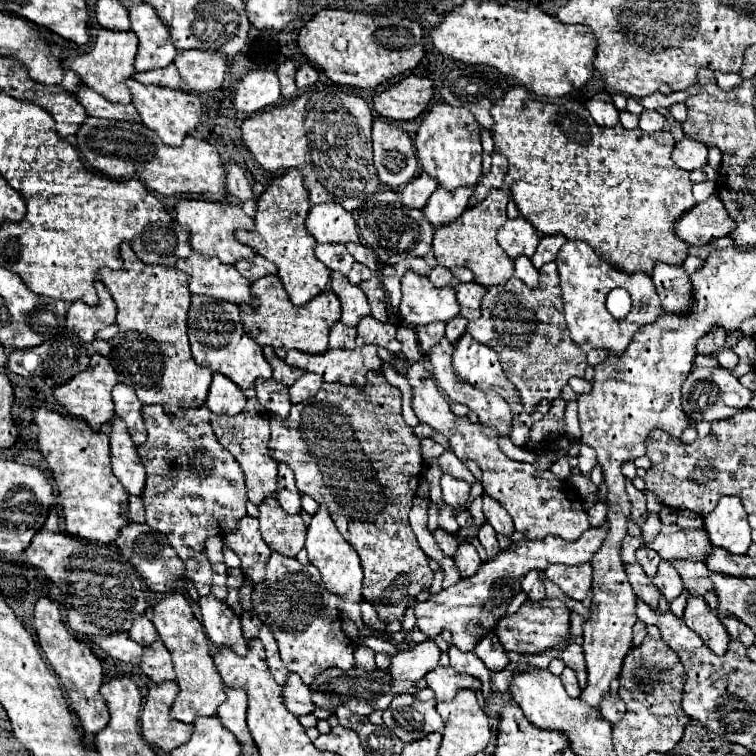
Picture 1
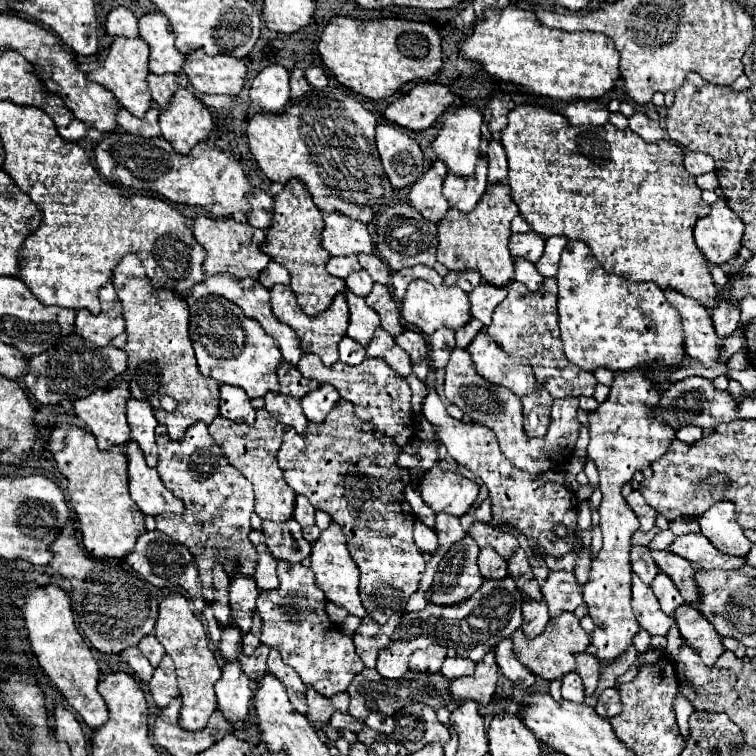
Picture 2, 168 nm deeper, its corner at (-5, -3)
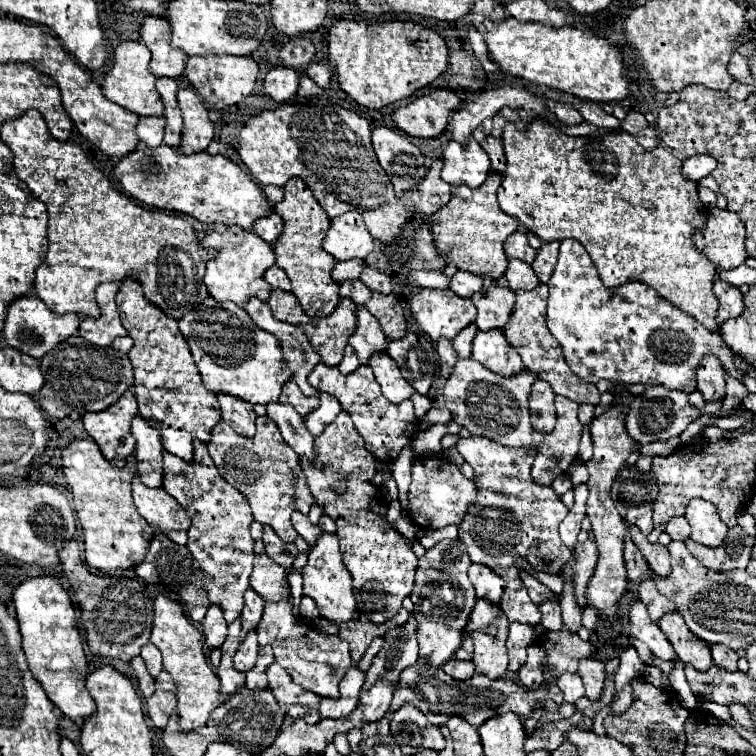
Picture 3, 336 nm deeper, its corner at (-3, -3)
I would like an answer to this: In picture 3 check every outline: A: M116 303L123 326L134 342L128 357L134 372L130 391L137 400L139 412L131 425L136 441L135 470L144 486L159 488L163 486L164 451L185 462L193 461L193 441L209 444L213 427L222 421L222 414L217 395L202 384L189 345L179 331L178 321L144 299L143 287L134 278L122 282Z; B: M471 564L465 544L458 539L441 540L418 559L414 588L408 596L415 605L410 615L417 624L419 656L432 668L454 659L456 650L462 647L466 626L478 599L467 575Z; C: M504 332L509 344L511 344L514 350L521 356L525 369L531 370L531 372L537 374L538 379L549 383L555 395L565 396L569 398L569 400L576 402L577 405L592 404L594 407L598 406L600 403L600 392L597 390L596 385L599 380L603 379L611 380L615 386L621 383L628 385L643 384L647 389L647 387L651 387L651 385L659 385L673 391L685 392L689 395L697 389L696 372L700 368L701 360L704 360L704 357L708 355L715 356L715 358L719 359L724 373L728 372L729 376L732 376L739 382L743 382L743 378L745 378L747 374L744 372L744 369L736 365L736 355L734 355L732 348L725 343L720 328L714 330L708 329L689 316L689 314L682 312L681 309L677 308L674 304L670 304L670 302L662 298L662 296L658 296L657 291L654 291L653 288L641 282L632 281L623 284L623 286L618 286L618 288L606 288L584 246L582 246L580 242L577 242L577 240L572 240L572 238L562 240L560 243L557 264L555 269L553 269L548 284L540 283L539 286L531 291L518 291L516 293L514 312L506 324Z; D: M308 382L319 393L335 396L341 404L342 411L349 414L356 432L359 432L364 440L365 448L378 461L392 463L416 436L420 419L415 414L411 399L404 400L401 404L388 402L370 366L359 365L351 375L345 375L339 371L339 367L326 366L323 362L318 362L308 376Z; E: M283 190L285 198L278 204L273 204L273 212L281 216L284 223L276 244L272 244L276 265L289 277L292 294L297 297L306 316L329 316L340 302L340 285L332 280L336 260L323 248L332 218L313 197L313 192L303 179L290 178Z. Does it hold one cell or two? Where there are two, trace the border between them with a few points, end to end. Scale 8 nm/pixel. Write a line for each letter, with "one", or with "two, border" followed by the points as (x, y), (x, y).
A: two, border (139, 415), (159, 430), (164, 450)
B: one
C: two, border (547, 284), (546, 326), (561, 348), (564, 360), (570, 370), (586, 382), (595, 385)
D: one
E: one

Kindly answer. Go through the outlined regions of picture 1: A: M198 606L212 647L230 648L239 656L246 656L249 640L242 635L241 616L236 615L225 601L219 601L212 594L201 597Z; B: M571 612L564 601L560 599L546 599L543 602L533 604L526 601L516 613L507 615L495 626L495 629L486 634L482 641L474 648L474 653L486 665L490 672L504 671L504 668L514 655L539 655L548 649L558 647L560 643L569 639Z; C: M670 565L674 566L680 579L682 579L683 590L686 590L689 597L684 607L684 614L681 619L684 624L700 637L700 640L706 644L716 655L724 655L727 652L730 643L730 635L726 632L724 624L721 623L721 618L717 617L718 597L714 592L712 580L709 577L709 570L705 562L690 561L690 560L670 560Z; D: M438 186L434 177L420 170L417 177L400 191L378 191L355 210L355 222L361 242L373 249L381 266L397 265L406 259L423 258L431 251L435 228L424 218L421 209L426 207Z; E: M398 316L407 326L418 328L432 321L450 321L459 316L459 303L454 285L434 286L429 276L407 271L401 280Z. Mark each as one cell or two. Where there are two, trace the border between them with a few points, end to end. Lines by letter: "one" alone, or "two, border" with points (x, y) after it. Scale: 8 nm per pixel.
A: one
B: two, border (493, 630), (501, 646), (510, 653)
C: two, border (689, 596), (701, 596), (715, 611)
D: two, border (400, 191), (399, 197), (406, 206), (420, 210)
E: one

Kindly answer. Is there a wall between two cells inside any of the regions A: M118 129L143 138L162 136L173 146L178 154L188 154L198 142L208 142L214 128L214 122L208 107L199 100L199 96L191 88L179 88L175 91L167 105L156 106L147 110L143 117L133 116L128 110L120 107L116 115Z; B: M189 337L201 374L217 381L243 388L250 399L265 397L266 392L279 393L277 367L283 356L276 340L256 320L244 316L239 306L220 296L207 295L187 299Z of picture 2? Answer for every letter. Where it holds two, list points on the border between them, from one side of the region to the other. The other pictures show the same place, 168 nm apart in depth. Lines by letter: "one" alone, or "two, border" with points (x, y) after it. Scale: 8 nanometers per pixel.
A: two, border (158, 106), (157, 122), (162, 135)
B: one

